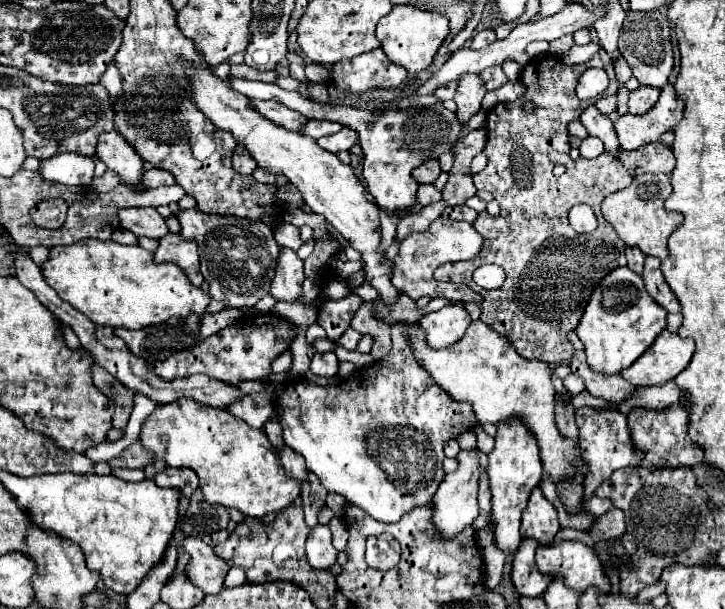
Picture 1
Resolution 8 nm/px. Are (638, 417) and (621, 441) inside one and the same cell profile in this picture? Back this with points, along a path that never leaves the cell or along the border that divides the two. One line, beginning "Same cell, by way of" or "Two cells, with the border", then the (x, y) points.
Two cells, with the border (626, 415), (627, 426), (629, 427), (631, 433), (634, 451), (639, 451), (644, 454), (644, 458), (641, 460), (641, 463), (638, 465), (638, 467)

